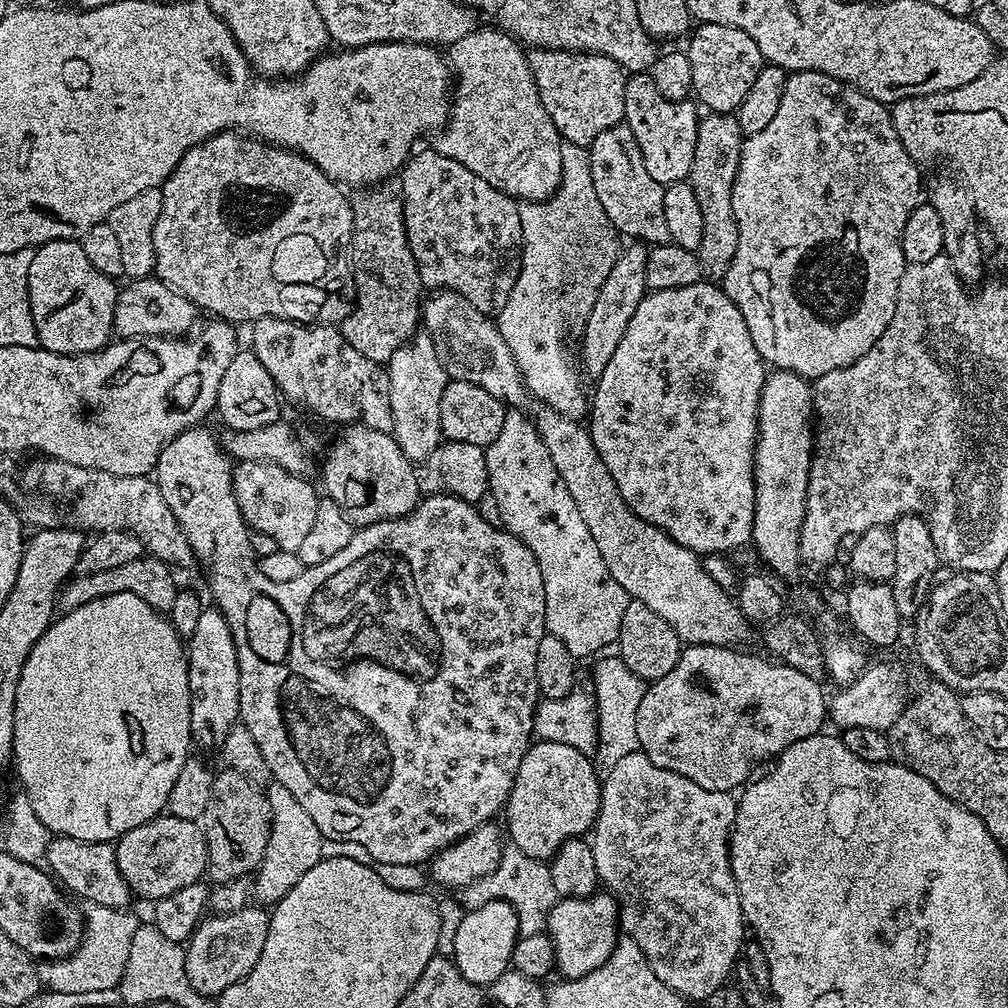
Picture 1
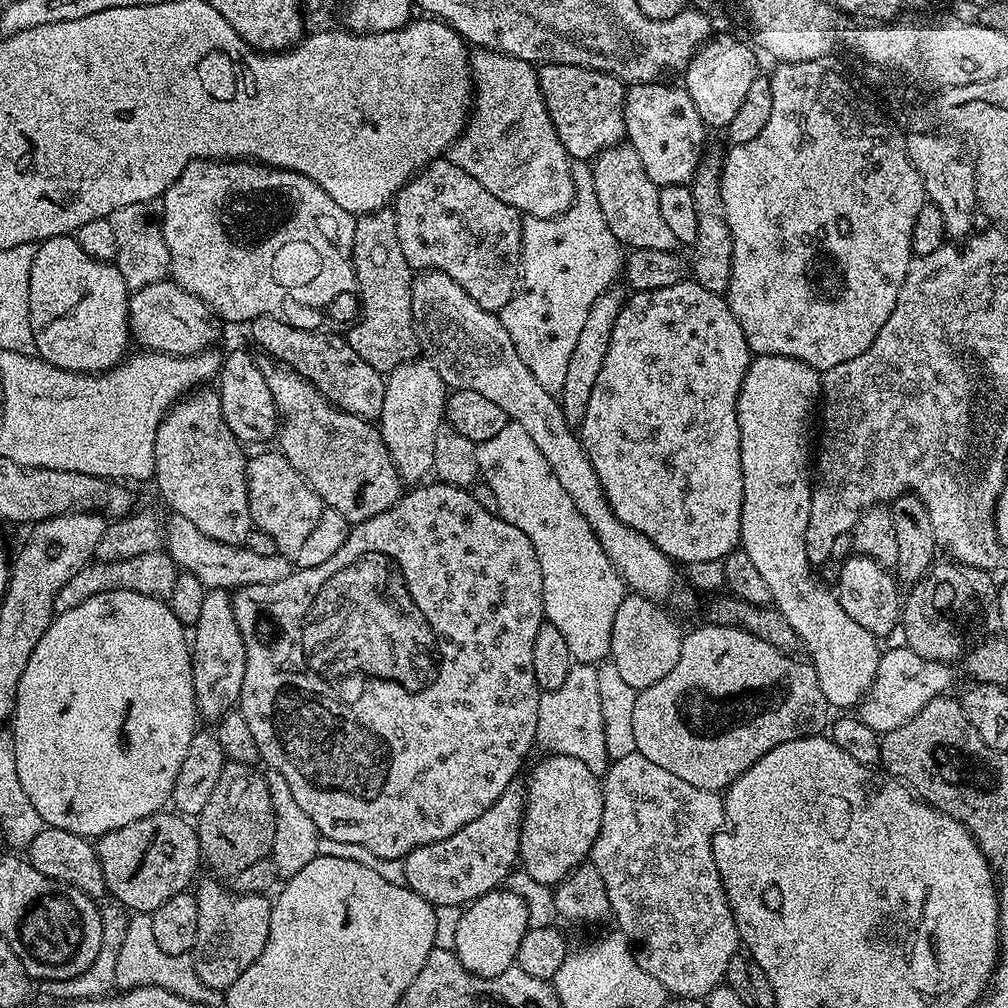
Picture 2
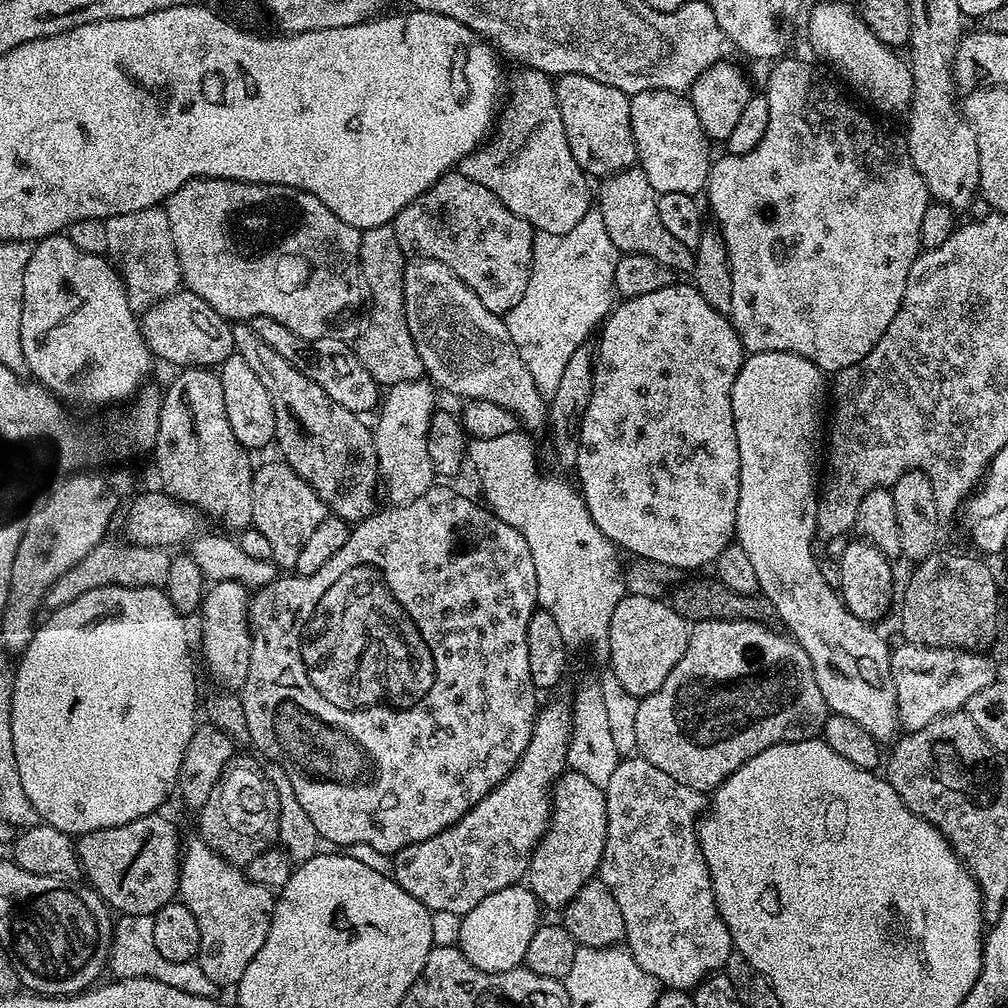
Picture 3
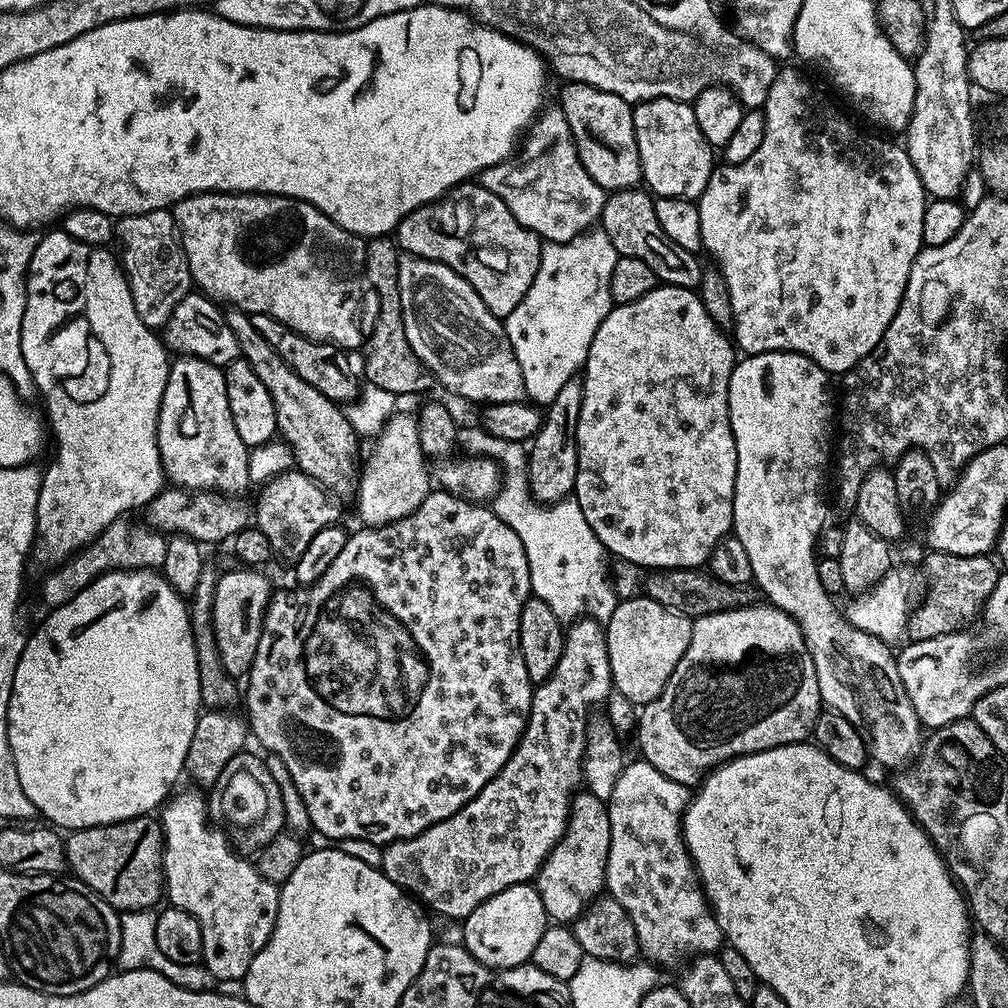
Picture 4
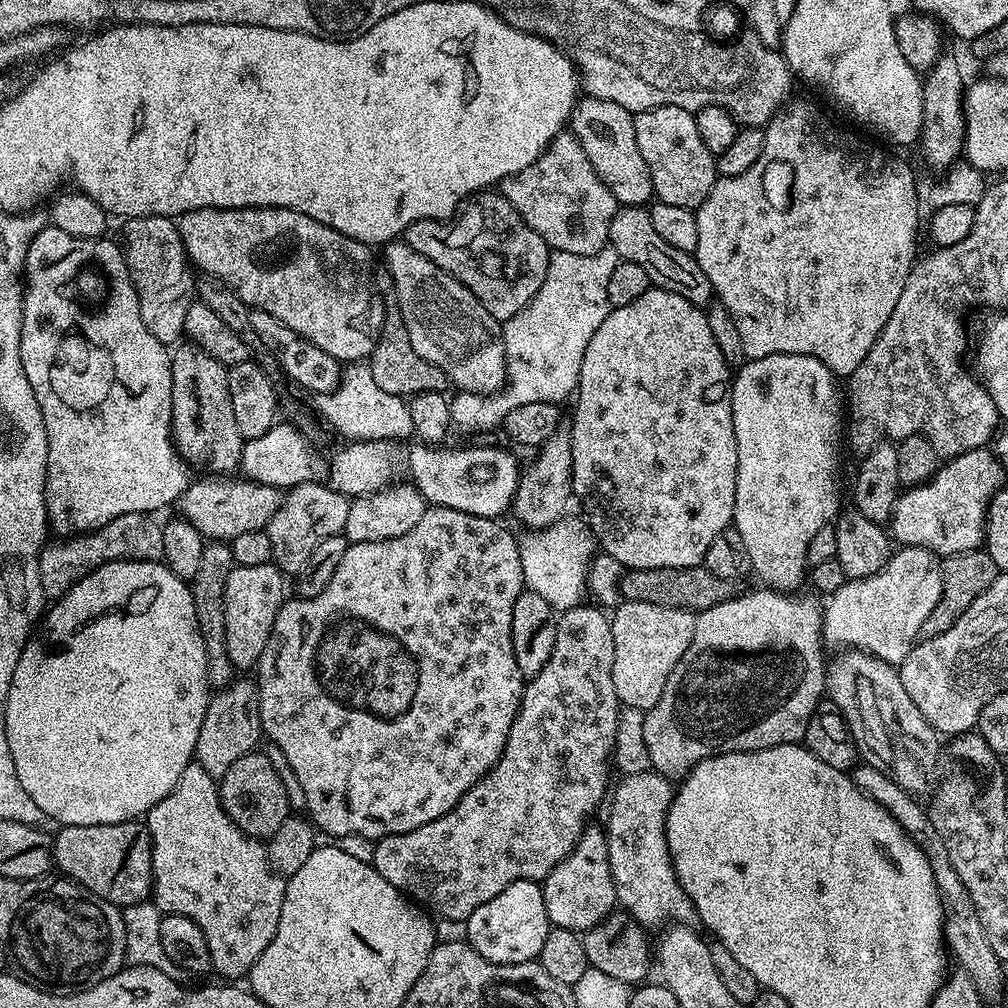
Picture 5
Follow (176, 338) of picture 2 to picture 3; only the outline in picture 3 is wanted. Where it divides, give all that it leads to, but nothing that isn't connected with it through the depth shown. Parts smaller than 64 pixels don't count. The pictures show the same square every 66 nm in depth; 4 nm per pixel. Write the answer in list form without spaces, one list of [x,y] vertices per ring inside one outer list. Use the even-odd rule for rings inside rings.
[[[177,290],[173,296],[162,298],[144,311],[139,321],[144,341],[157,361],[165,360],[168,364],[176,364],[175,366],[219,366],[226,362],[226,358],[234,355],[232,324],[218,315],[209,304],[202,302],[202,298],[198,298],[198,294],[193,292]]]

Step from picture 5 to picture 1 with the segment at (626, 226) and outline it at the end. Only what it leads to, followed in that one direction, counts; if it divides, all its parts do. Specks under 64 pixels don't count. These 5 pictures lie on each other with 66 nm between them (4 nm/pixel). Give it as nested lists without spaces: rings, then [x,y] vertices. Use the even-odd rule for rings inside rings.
[[[623,122],[602,130],[594,138],[594,142],[587,145],[588,161],[590,162],[590,178],[594,178],[594,190],[598,193],[598,202],[602,202],[602,210],[606,210],[606,218],[610,218],[612,227],[621,237],[632,242],[643,242],[648,246],[667,244],[670,241],[670,230],[666,230],[666,214],[662,210],[662,198],[665,185],[654,182],[646,170],[646,162],[642,162],[642,150],[638,150],[638,141],[630,130],[630,126]]]

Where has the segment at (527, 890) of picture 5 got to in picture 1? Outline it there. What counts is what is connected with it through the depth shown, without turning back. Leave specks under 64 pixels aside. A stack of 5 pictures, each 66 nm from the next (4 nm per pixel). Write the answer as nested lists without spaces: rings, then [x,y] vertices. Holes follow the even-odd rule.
[[[505,900],[486,902],[482,906],[469,908],[465,911],[458,925],[458,932],[454,937],[454,950],[450,959],[456,963],[462,978],[466,978],[466,982],[489,984],[497,980],[503,972],[509,971],[512,955],[514,954],[514,946],[522,932],[522,929],[520,929],[520,916],[516,912],[519,912],[517,905]]]

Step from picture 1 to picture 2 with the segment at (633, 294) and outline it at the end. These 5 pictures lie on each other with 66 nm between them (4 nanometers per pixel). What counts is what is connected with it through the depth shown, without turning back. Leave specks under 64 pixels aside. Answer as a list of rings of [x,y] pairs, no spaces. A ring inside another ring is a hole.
[[[623,287],[621,288],[609,288],[596,299],[594,306],[590,306],[590,314],[586,314],[586,326],[582,326],[582,331],[578,334],[578,343],[574,345],[574,354],[570,354],[570,362],[566,365],[566,382],[558,394],[560,409],[570,425],[579,426],[584,421],[586,406],[590,402],[590,390],[594,390],[594,382],[598,382],[602,362],[606,362],[606,350],[610,350],[614,322],[618,322],[618,316],[624,309],[626,292]]]

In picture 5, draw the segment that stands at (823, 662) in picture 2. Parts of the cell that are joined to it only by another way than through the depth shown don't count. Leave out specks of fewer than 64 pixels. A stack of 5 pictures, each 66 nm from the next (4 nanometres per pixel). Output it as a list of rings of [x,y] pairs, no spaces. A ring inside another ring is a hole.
[[[775,352],[766,358],[748,360],[735,369],[732,385],[732,421],[734,422],[734,438],[738,446],[738,474],[736,475],[736,501],[732,515],[734,527],[742,534],[742,542],[746,545],[746,554],[750,554],[752,572],[760,575],[765,585],[781,591],[796,590],[806,580],[807,547],[818,530],[835,521],[841,511],[840,505],[840,448],[836,443],[840,440],[840,412],[842,416],[842,396],[836,393],[837,377],[818,358],[799,356],[798,354],[782,354]],[[845,652],[826,666],[826,696],[846,718],[859,759],[887,772],[900,789],[913,798],[927,797],[938,783],[936,759],[940,744],[935,728],[922,718],[914,698],[906,694],[899,671],[871,653]]]

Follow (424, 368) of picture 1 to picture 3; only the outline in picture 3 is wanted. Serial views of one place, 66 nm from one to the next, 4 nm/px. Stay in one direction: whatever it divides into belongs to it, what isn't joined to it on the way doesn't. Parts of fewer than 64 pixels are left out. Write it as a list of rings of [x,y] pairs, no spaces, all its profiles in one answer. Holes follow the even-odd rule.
[[[427,379],[411,380],[410,382],[398,382],[391,385],[383,393],[382,403],[379,405],[380,417],[374,423],[374,443],[376,446],[376,468],[380,472],[379,483],[382,492],[388,495],[387,503],[395,506],[409,504],[414,498],[422,498],[426,490],[433,487],[434,469],[430,462],[430,446],[428,445],[428,431],[432,416],[438,411],[436,404],[437,389]]]

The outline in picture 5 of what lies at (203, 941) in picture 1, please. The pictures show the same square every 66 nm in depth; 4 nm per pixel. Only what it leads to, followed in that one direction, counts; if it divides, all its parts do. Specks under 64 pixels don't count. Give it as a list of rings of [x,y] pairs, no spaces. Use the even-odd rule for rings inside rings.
[[[193,762],[189,764],[188,769],[182,774],[182,778],[174,786],[174,790],[170,794],[166,794],[166,798],[162,798],[162,802],[158,802],[146,814],[146,827],[150,838],[152,839],[152,894],[151,899],[154,901],[161,913],[170,916],[185,916],[190,918],[202,930],[202,934],[206,938],[206,946],[208,953],[212,959],[212,967],[218,973],[224,976],[244,976],[247,977],[252,971],[254,962],[258,962],[258,958],[262,954],[262,950],[266,950],[266,946],[270,946],[270,942],[274,938],[274,934],[278,930],[278,918],[282,914],[282,902],[284,901],[284,885],[285,877],[272,868],[268,861],[268,849],[257,837],[247,836],[234,821],[226,814],[226,810],[220,804],[220,790],[218,787],[217,777],[206,774],[206,770],[202,770],[199,764]]]

